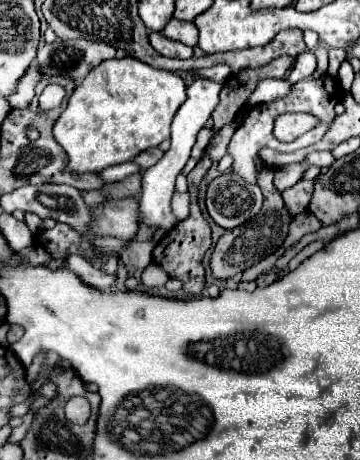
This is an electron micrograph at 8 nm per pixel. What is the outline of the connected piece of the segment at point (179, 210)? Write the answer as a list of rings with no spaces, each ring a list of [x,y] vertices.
[[[176,193],[171,201],[171,206],[174,215],[178,221],[182,221],[189,216],[190,213],[190,194],[185,193]]]

